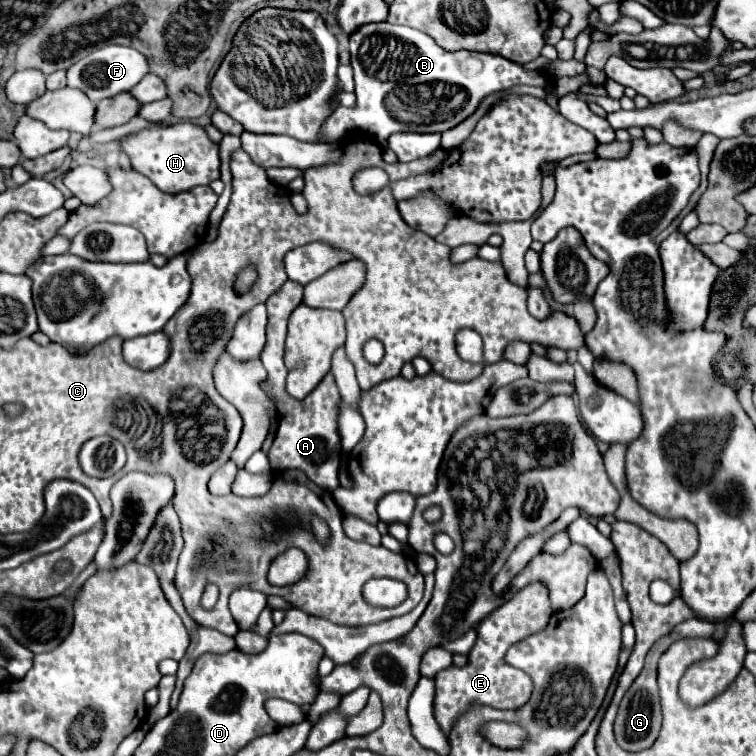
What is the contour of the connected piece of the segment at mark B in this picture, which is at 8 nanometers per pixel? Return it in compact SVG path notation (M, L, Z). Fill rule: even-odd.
M376 22L364 24L348 36L350 54L352 54L352 68L354 68L354 82L356 82L356 108L336 108L330 118L324 120L320 128L320 140L324 144L336 144L344 138L344 132L364 130L376 138L378 144L386 146L386 140L394 132L444 132L452 126L458 126L468 116L476 112L480 102L500 90L508 90L518 84L528 86L550 86L550 78L544 70L526 70L522 64L506 60L496 54L488 52L448 52L440 48L428 34L400 26L390 22Z

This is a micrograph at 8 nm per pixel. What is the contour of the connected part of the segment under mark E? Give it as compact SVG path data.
M530 582L522 590L518 590L510 600L506 600L500 608L490 612L476 626L476 644L468 654L466 666L448 666L440 674L436 674L436 696L434 696L434 716L444 734L448 736L456 718L464 716L464 712L474 704L488 704L490 708L516 708L522 706L532 694L532 680L518 668L506 664L504 656L512 642L520 642L528 634L540 632L550 620L550 596L548 586L544 582Z

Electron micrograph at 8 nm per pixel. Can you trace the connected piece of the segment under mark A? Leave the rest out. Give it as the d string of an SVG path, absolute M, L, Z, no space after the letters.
M288 280L276 294L266 300L268 308L268 330L266 330L266 346L262 350L262 364L268 372L268 378L262 382L262 390L272 398L276 404L278 414L278 430L274 444L268 452L268 460L274 472L298 468L306 472L306 476L318 484L320 488L332 492L340 486L338 482L338 468L340 468L340 432L338 432L338 416L340 416L340 402L342 396L338 392L334 374L328 372L324 380L316 386L316 390L306 396L304 400L292 398L286 388L286 366L284 366L284 340L286 340L286 324L292 310L302 302L302 286Z

